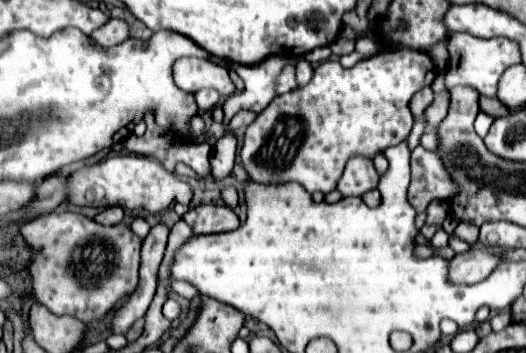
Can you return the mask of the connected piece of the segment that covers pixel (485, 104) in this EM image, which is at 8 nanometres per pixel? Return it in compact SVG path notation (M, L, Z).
M480 97L480 109L486 111L486 113L492 113L494 117L508 113L508 109L496 97Z

